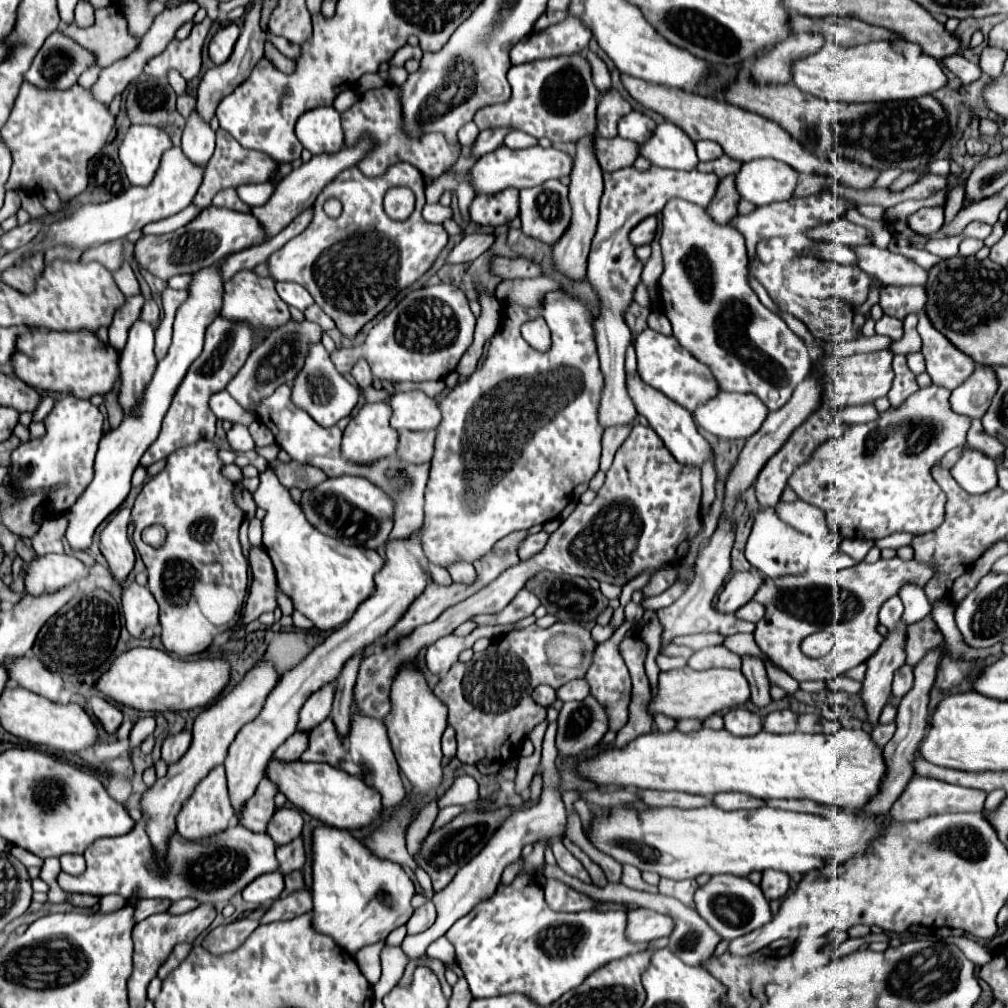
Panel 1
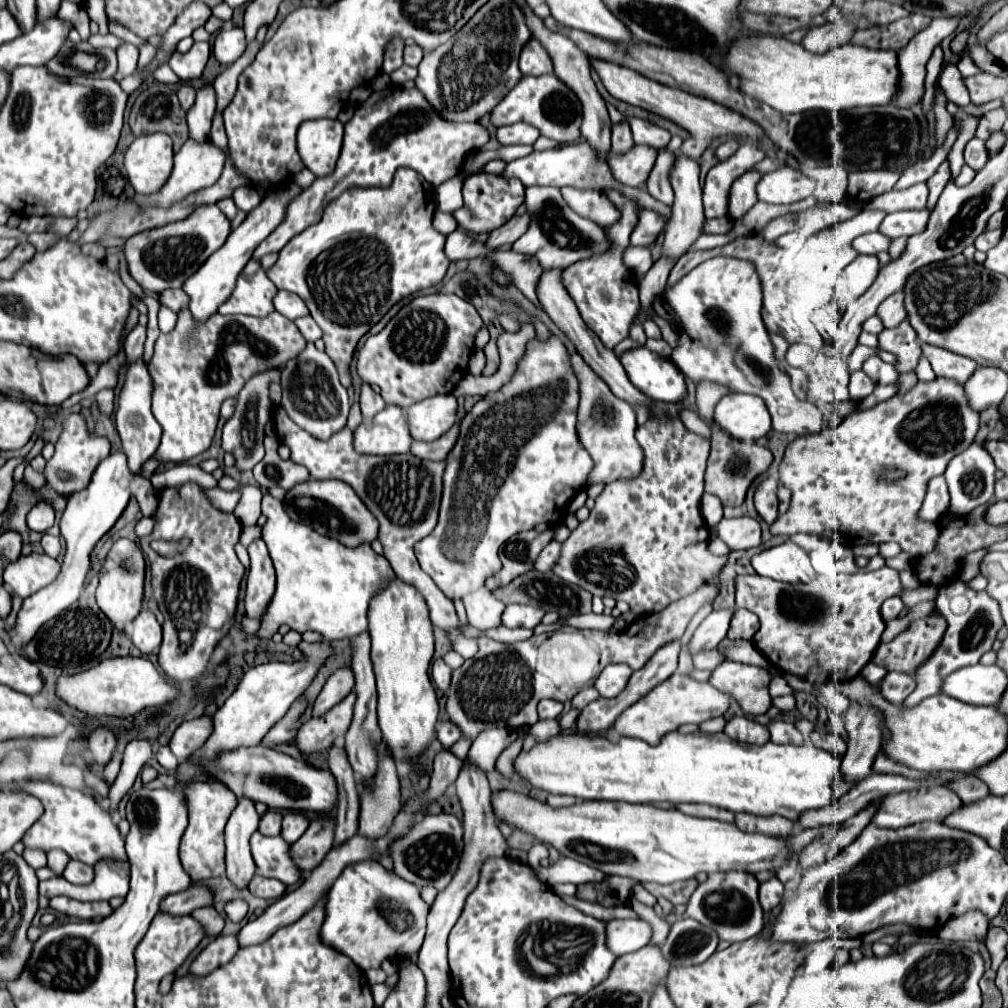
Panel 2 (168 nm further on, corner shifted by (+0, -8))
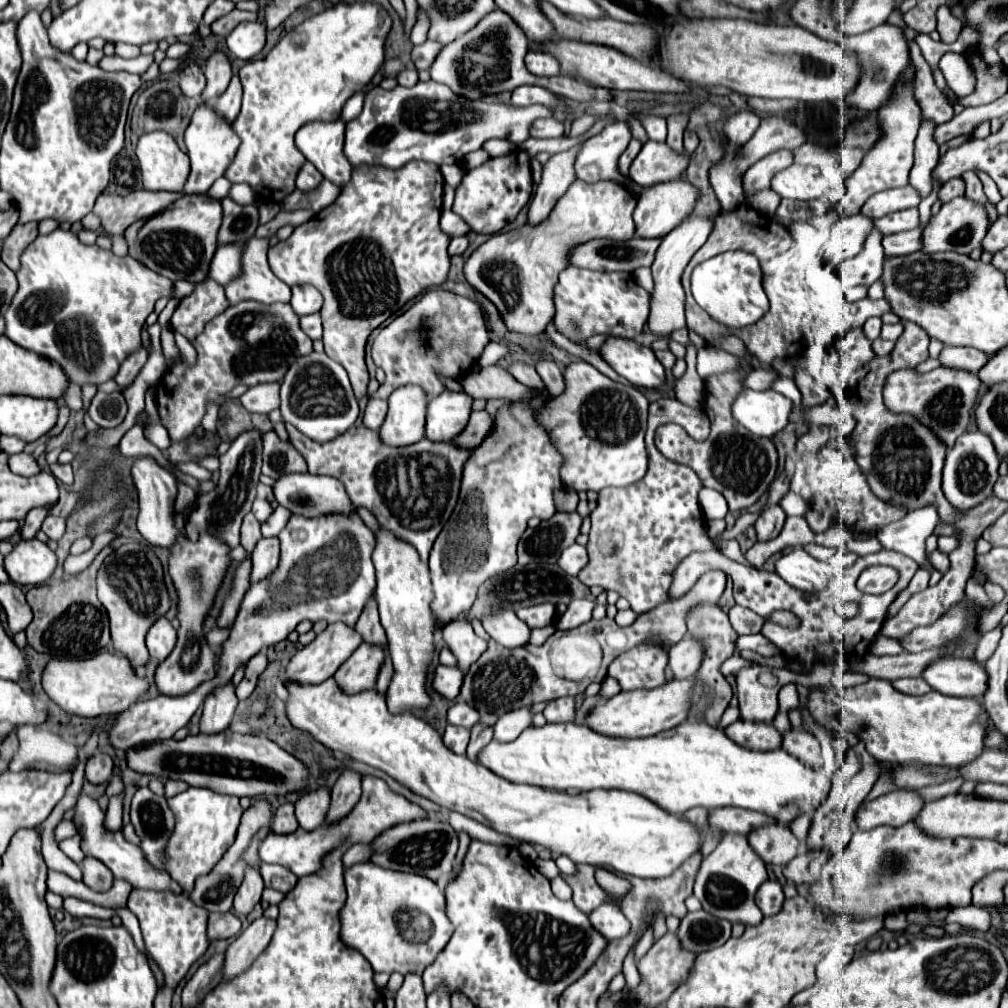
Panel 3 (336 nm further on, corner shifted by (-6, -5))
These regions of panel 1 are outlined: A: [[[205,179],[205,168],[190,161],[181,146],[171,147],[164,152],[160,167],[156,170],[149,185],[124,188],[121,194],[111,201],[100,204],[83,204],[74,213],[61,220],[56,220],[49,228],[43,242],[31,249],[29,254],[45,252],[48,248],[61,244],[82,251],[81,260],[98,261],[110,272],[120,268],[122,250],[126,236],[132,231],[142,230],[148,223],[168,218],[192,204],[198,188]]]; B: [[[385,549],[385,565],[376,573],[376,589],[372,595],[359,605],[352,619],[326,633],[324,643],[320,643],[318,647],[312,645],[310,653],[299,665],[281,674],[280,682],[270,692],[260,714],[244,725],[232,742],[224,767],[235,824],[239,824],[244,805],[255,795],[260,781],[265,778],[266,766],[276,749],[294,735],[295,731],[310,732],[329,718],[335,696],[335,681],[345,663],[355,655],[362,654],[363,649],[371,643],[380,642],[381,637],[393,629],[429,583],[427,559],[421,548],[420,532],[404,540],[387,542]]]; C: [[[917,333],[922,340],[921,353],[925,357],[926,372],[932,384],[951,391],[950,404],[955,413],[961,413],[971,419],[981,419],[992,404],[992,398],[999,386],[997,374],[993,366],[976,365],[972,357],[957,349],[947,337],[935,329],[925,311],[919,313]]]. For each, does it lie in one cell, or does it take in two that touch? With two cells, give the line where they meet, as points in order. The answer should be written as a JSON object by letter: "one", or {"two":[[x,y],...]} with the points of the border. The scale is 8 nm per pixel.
{"A":{"two":[[122,241],[117,239],[101,242],[88,247],[83,252]]},"B":{"two":[[334,682],[326,682],[303,703],[299,709],[297,730]]},"C":{"two":[[976,365],[972,372],[951,392]]}}

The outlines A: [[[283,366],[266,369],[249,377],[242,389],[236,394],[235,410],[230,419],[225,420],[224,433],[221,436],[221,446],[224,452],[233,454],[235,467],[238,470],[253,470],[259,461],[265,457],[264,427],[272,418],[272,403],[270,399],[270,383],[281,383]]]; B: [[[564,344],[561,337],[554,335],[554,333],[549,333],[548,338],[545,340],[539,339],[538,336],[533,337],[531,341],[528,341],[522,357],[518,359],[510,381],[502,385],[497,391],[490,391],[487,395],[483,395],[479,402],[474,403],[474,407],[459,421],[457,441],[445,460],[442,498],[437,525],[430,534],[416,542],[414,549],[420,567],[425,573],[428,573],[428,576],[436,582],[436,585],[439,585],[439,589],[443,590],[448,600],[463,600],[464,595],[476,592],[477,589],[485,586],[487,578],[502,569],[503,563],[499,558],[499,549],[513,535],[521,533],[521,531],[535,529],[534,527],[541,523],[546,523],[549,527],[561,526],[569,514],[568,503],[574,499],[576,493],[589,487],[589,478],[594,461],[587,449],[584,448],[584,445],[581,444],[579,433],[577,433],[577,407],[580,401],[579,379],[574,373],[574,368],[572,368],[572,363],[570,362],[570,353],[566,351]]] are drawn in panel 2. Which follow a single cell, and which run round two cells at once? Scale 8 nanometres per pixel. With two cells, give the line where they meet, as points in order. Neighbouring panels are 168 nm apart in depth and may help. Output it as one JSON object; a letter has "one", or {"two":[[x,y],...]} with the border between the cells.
{"A":"one","B":"one"}

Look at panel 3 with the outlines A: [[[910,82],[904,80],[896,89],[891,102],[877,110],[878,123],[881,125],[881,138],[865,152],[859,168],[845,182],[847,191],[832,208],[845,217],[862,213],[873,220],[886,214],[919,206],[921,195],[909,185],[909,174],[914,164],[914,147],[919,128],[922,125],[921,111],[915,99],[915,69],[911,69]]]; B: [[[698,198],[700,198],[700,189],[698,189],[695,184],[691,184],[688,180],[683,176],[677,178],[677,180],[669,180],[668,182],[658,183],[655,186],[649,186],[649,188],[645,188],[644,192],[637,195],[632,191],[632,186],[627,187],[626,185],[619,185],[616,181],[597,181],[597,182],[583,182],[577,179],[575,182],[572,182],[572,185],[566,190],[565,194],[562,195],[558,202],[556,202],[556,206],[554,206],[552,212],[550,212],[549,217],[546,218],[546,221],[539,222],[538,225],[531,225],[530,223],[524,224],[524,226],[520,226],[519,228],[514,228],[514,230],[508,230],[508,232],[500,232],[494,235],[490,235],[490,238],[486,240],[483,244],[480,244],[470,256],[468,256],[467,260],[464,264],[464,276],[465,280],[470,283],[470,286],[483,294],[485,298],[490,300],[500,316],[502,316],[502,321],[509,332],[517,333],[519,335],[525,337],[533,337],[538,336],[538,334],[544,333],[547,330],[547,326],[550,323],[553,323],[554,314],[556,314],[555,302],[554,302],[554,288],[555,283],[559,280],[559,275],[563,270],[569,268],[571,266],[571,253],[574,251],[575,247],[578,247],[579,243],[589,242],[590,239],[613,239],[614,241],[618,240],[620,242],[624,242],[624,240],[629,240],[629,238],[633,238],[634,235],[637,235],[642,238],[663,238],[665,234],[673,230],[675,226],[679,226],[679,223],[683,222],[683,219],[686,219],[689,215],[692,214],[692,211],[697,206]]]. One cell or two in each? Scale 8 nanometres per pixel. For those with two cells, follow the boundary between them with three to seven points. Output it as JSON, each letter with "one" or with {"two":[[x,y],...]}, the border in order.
{"A":{"two":[[908,185],[877,191],[863,204],[860,209],[861,212]]},"B":{"two":[[637,195],[635,208],[632,212],[635,234]]}}

